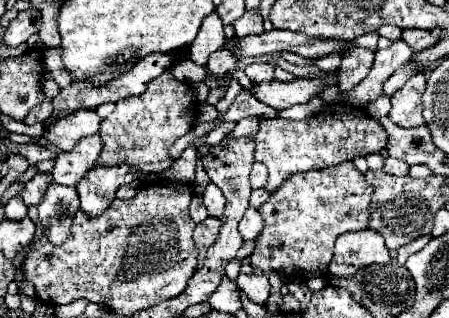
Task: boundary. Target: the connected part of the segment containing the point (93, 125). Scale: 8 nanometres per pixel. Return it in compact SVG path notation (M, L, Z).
M76 110L44 130L44 136L62 152L72 152L78 140L100 130L100 116L94 110Z

